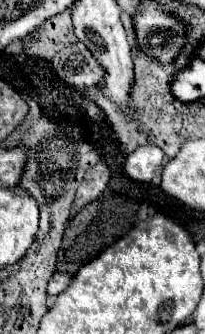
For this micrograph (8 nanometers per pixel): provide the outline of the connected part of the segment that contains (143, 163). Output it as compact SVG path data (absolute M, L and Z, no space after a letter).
M141 145L125 161L125 173L135 181L153 181L157 169L165 163L167 155L157 145Z

